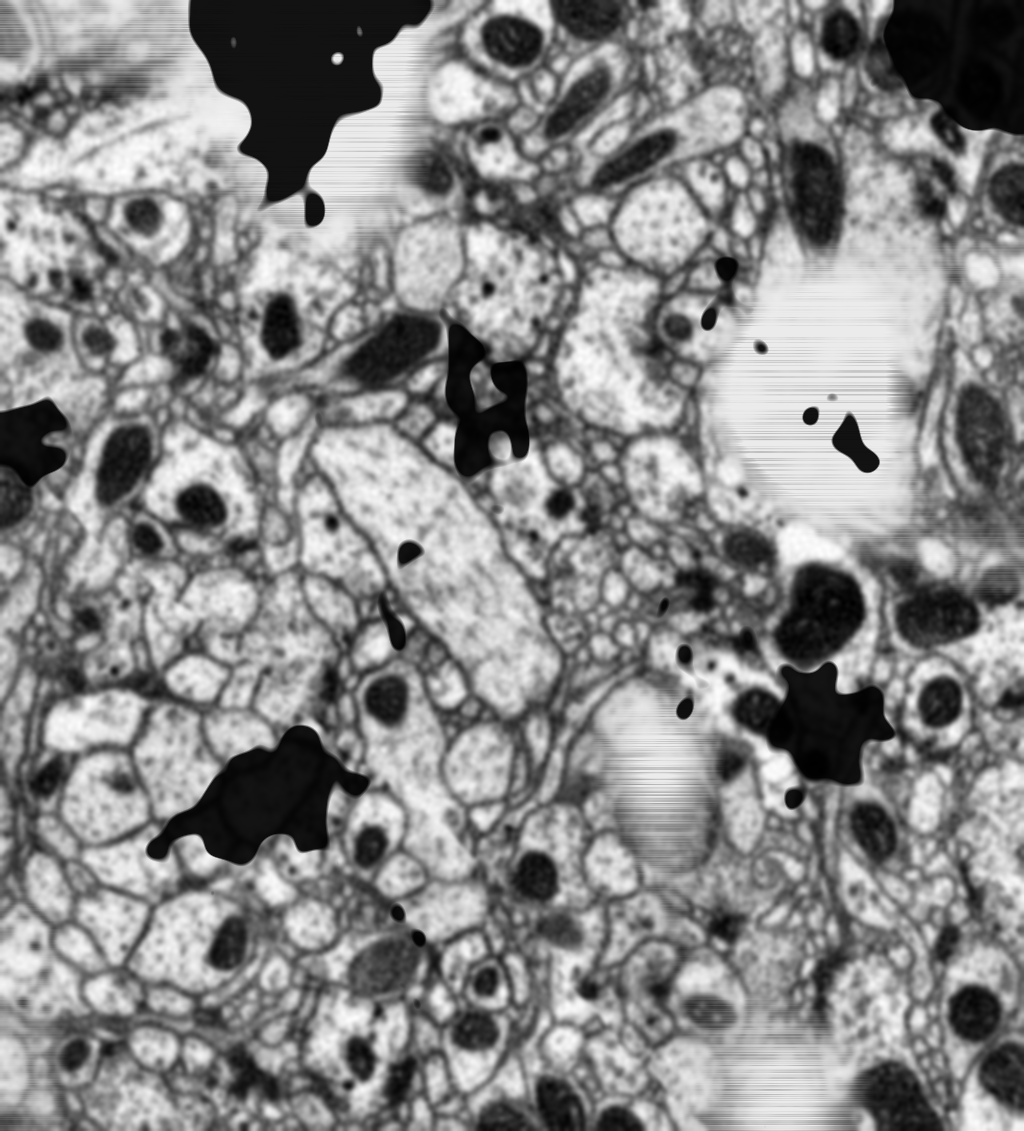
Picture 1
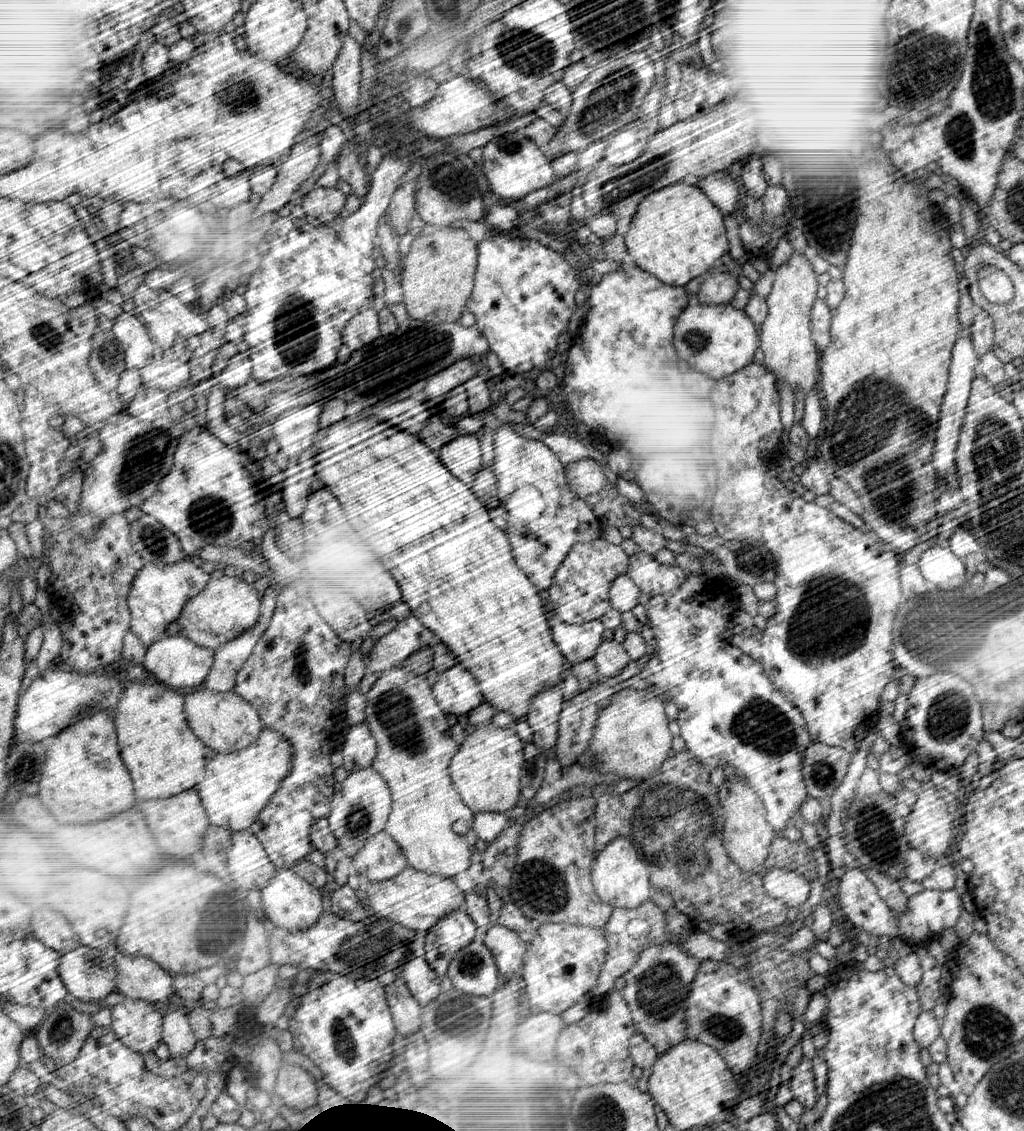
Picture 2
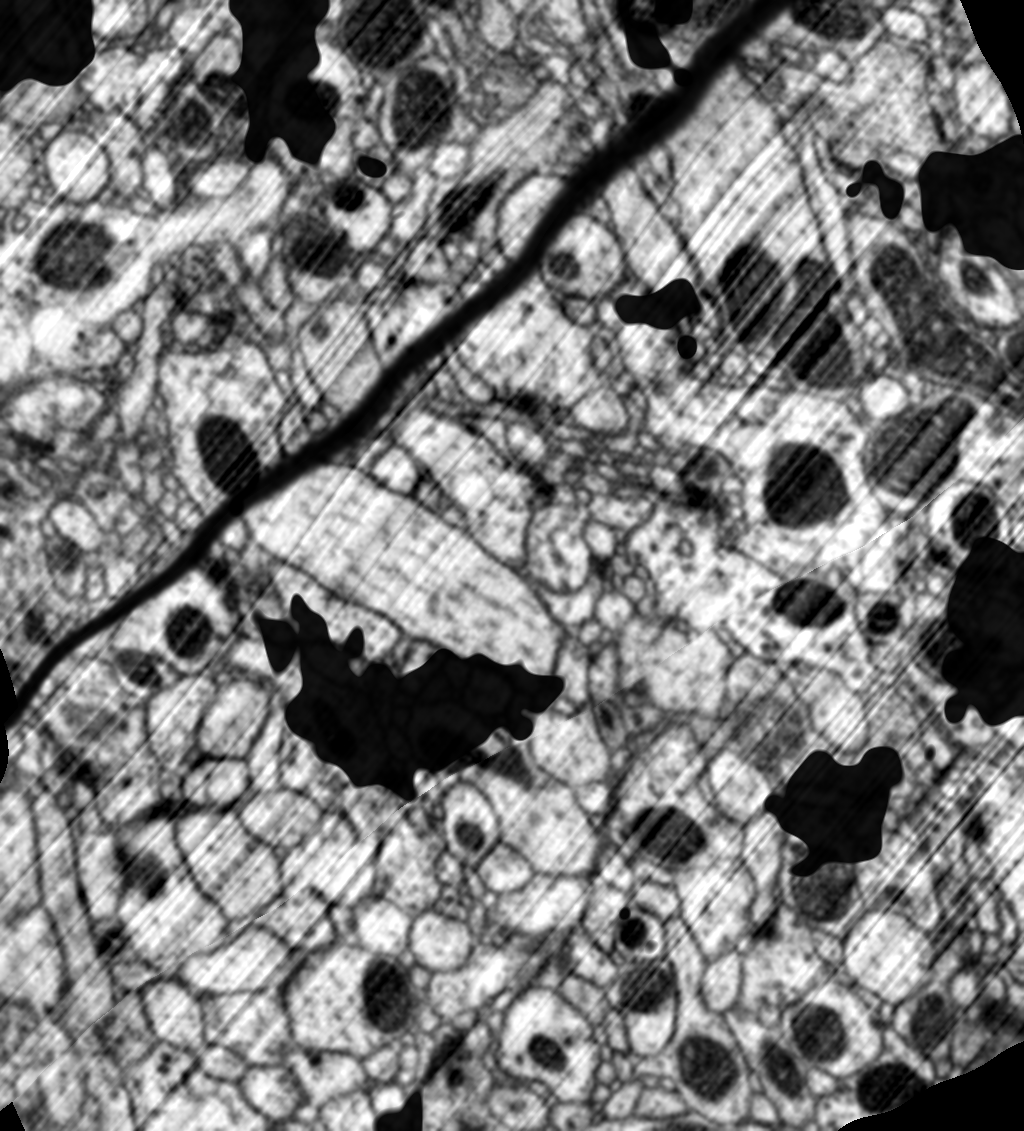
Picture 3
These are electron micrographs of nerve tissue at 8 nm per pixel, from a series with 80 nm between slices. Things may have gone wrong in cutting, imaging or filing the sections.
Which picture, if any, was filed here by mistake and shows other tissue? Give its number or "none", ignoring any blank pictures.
none

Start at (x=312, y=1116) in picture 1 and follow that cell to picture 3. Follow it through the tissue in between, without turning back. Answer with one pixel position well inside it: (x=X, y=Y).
(x=522, y=1109)

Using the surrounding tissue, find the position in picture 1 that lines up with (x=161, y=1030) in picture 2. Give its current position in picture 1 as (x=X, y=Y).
(x=177, y=1045)

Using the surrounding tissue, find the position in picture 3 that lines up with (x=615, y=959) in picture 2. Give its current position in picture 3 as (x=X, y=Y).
(x=768, y=876)

